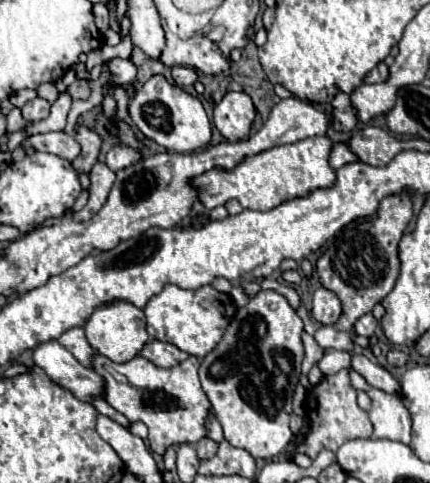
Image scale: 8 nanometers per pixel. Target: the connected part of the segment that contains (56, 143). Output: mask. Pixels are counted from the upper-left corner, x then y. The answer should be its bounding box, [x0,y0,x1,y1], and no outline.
[20,132,80,160]

